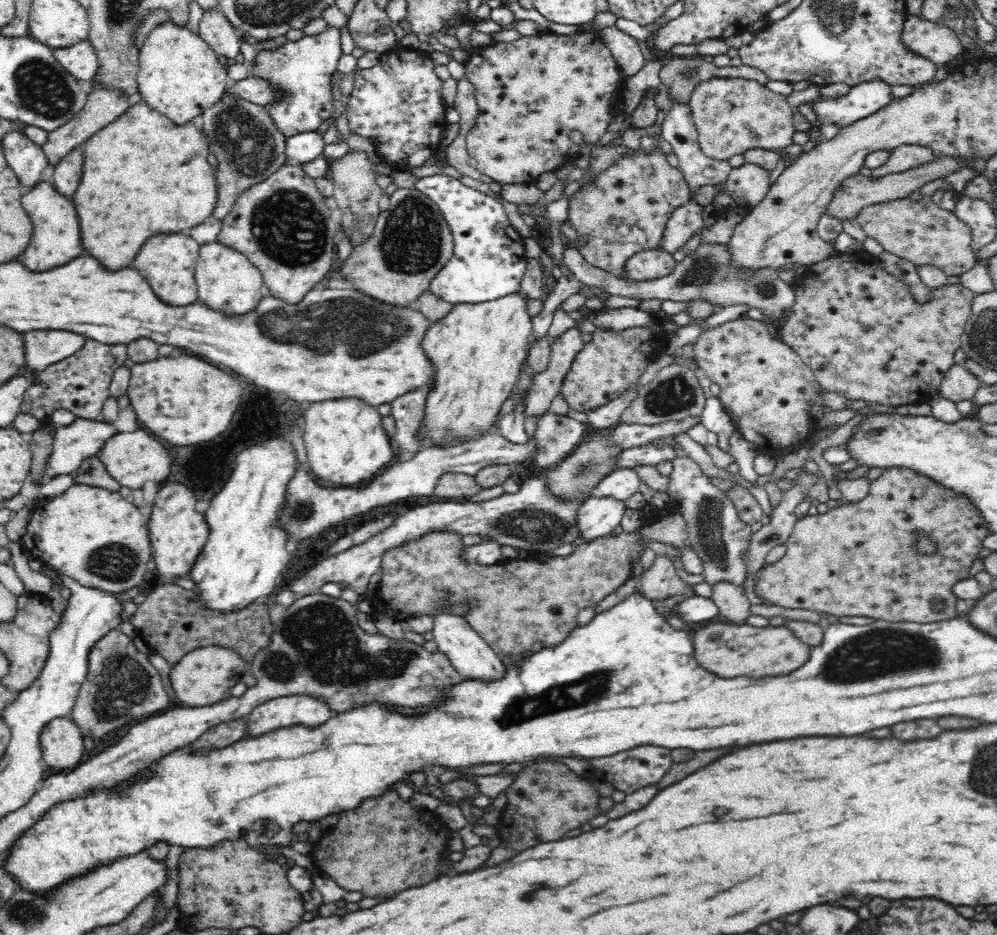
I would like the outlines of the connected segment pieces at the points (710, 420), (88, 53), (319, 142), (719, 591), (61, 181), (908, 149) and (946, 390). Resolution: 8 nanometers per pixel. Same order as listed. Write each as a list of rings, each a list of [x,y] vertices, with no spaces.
[[[710,396],[705,402],[701,423],[718,436],[718,447],[729,452],[730,436],[737,432],[731,413],[718,397]]]
[[[88,39],[81,40],[70,48],[54,48],[52,53],[68,73],[83,83],[92,80],[98,72],[100,61]]]
[[[317,131],[301,132],[286,140],[286,160],[289,164],[302,164],[321,157],[326,142]]]
[[[716,582],[712,588],[710,598],[718,606],[720,616],[728,623],[745,623],[751,616],[751,603],[745,590],[730,582]]]
[[[75,149],[67,154],[55,165],[54,187],[64,196],[72,197],[80,185],[83,176],[84,155],[81,150]]]
[[[912,144],[900,146],[894,148],[886,164],[872,169],[869,178],[878,179],[890,174],[902,173],[933,162],[935,158],[933,151],[926,146],[913,146]]]
[[[954,364],[945,372],[938,392],[943,398],[954,402],[970,401],[981,386],[981,380],[974,373],[963,365]]]

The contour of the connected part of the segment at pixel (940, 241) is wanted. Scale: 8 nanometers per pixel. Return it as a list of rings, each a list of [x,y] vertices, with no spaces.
[[[917,195],[912,198],[895,199],[880,204],[864,207],[855,218],[868,238],[874,238],[884,251],[912,262],[917,268],[924,266],[938,267],[947,276],[960,276],[976,265],[976,254],[972,251],[971,228],[964,224],[955,211],[946,211],[936,205],[930,198]]]

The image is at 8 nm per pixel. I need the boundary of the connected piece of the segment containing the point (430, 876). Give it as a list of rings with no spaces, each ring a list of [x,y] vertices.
[[[390,792],[380,800],[362,802],[356,810],[340,812],[338,823],[321,838],[310,852],[311,860],[344,890],[361,892],[363,898],[392,898],[402,890],[424,886],[441,876],[438,858],[448,848],[450,830],[433,811],[412,807],[398,792]]]

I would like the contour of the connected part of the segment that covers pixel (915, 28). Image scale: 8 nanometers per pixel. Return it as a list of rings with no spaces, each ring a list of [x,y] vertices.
[[[907,15],[904,21],[901,43],[909,52],[931,64],[948,64],[964,50],[952,29],[938,21]]]

